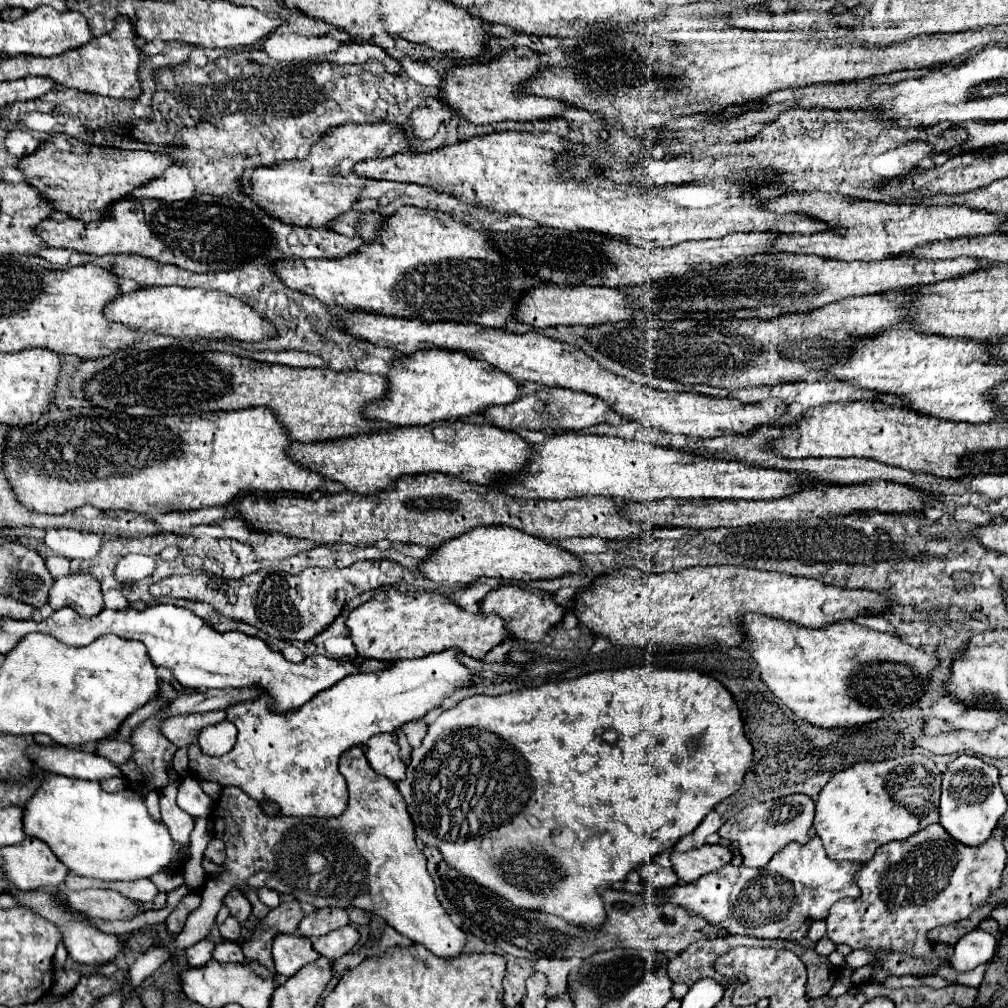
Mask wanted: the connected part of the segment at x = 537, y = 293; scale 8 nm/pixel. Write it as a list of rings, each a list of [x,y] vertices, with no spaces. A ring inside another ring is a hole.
[[[540,284],[526,292],[526,300],[522,300],[522,308],[518,308],[516,320],[522,324],[530,324],[534,328],[546,326],[596,326],[604,322],[620,322],[630,320],[634,310],[626,302],[626,294],[614,288],[604,286],[552,286]]]

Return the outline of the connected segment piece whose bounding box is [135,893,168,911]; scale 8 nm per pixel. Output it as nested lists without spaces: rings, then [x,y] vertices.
[[[168,893],[158,894],[153,902],[143,903],[139,900],[135,900],[135,903],[138,907],[143,908],[146,911],[163,909],[166,906],[167,894]]]

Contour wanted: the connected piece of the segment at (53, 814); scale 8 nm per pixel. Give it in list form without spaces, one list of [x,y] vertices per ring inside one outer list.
[[[38,774],[38,790],[34,792],[34,796],[24,804],[24,832],[26,836],[30,838],[38,838],[38,840],[44,840],[50,850],[58,856],[58,860],[62,860],[62,864],[66,864],[68,872],[74,872],[78,876],[86,876],[86,878],[96,878],[96,880],[140,880],[140,878],[148,878],[160,870],[174,870],[174,866],[178,868],[182,864],[182,850],[178,846],[172,844],[172,838],[168,834],[168,828],[164,824],[156,824],[150,816],[148,816],[148,810],[144,806],[144,798],[132,790],[120,790],[120,792],[104,792],[100,788],[98,782],[92,782],[92,780],[78,780],[78,778],[68,778],[68,776],[58,776],[58,774]]]

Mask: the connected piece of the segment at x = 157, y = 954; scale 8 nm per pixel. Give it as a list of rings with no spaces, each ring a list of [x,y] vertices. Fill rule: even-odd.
[[[150,948],[146,950],[132,966],[130,966],[130,982],[132,986],[142,986],[142,982],[160,966],[168,960],[170,950],[168,948]]]

